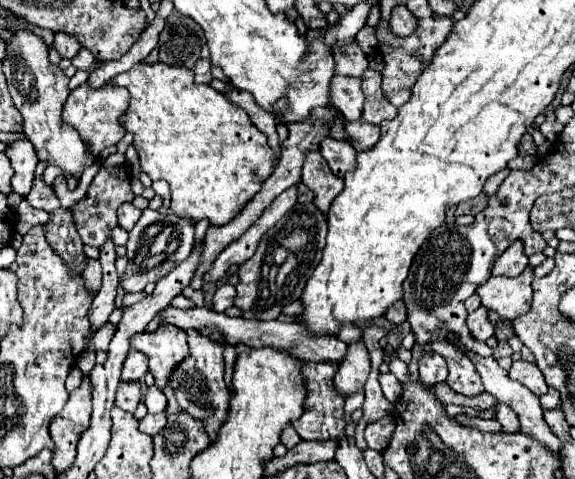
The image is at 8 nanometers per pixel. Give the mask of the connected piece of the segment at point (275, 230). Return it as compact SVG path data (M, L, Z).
M297 203L283 219L275 223L263 237L255 255L239 265L237 297L233 305L241 309L243 319L277 319L285 303L293 303L303 293L307 279L321 261L327 235L327 217L313 203Z

